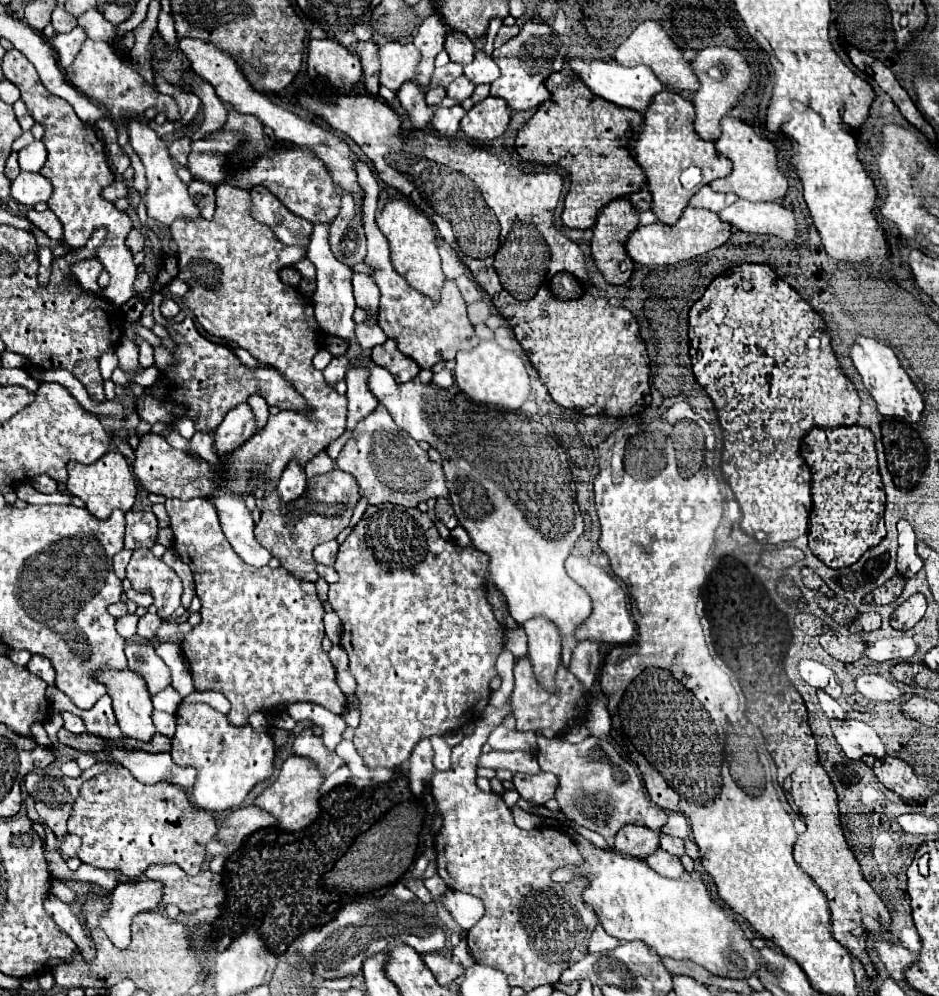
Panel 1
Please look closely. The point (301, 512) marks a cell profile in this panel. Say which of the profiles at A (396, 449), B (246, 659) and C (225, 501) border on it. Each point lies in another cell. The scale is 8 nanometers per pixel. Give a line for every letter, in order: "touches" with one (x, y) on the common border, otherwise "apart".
A: touches (353, 477)
B: touches (295, 575)
C: touches (260, 542)

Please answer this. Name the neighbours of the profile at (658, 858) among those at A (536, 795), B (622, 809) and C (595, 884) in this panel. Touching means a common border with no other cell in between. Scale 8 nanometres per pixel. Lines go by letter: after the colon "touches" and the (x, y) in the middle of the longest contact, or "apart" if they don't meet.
A: apart
B: apart
C: touches (659, 873)

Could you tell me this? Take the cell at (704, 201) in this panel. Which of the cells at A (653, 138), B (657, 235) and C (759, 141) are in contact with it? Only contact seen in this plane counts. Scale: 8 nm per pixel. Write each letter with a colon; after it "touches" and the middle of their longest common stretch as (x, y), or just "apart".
A: touches (696, 192)
B: touches (704, 209)
C: touches (724, 191)

